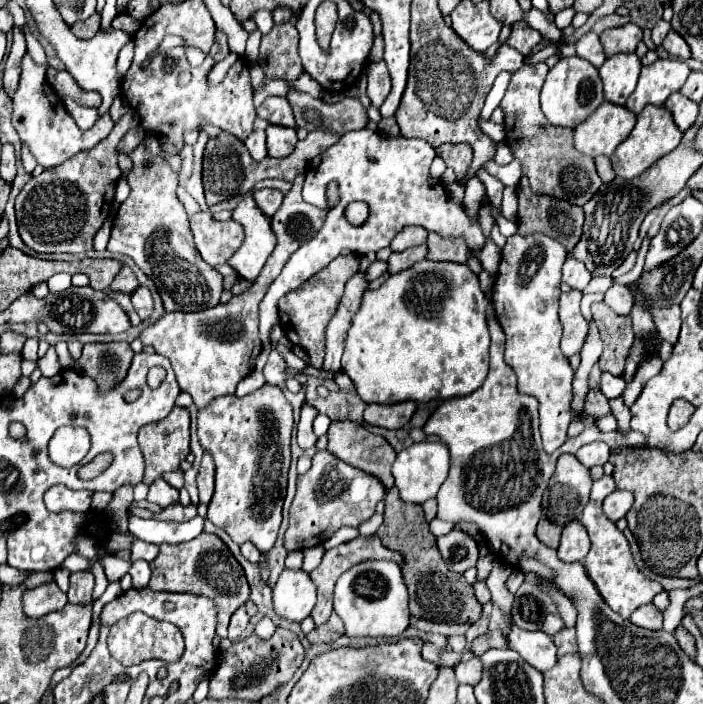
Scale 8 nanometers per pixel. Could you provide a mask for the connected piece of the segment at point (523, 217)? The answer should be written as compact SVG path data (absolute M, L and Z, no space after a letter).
M522 176L520 184L516 188L516 196L518 196L518 234L520 236L528 236L528 234L546 234L552 236L554 240L558 240L566 252L570 254L572 248L578 244L580 236L582 236L582 224L584 224L584 210L580 206L574 206L566 200L558 200L552 196L544 196L544 194L534 194L530 190L528 178Z

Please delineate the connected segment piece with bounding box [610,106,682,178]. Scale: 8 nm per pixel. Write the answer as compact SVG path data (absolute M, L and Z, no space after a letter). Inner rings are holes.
M646 106L638 114L638 122L636 122L634 130L630 132L630 136L610 156L612 158L612 168L620 178L640 176L658 158L672 152L680 144L680 140L682 140L682 132L676 128L676 124L672 120L672 114L664 106Z

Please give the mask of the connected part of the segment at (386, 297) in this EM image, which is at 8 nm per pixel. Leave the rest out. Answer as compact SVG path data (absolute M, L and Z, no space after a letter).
M432 260L416 262L412 268L390 276L378 290L364 292L362 304L360 304L356 316L352 316L350 330L348 330L348 336L346 336L346 346L344 346L344 354L342 354L342 372L346 372L350 376L356 392L360 394L360 398L366 404L398 404L398 402L406 402L406 400L430 402L430 400L446 400L446 398L470 394L484 382L484 378L488 374L490 334L488 334L488 326L486 326L486 308L488 308L488 302L486 302L486 296L480 290L478 276L466 264L432 262Z

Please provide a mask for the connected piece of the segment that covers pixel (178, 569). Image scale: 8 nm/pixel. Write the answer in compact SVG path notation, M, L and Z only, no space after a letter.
M202 532L190 542L182 544L162 544L160 554L150 562L152 578L148 588L152 590L168 590L168 592L192 592L192 594L204 594L212 598L218 606L218 626L216 634L220 638L228 636L228 622L230 616L246 604L250 596L250 588L244 576L244 570L236 562L236 558L230 554L226 544L215 534Z

